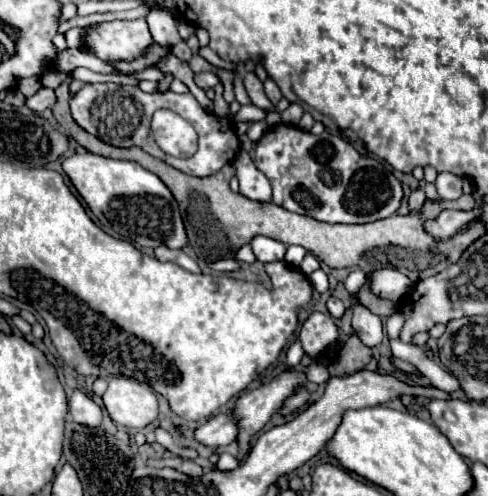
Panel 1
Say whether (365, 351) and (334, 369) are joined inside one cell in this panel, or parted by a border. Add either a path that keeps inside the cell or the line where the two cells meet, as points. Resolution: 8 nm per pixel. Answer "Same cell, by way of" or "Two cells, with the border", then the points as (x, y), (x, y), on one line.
Same cell, by way of (349, 357)

